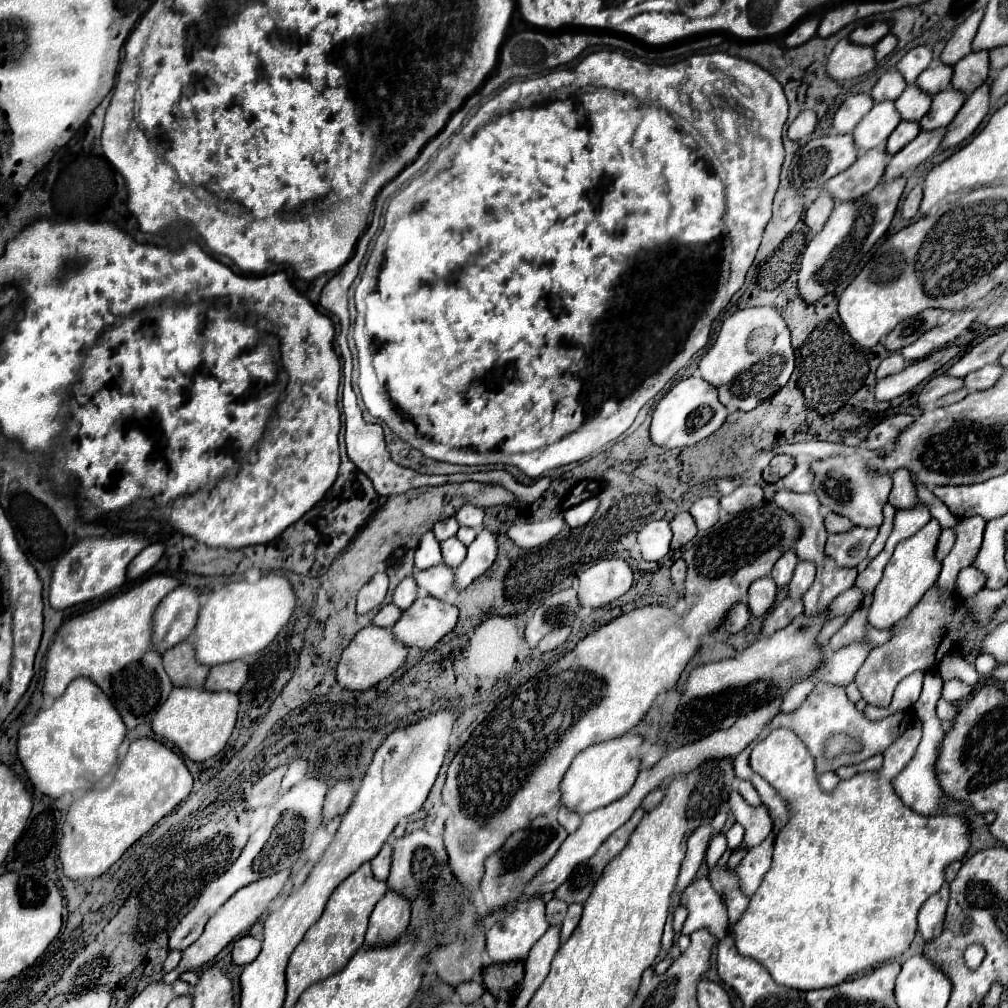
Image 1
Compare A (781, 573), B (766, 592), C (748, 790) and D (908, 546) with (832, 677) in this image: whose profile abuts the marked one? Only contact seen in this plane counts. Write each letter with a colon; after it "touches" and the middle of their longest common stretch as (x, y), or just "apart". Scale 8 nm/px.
A: apart
B: apart
C: apart
D: touches (878, 628)

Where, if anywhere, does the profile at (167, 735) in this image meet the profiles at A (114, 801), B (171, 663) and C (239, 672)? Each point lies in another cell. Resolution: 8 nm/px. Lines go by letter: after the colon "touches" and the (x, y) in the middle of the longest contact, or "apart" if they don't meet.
A: touches (169, 746)
B: touches (187, 687)
C: touches (219, 691)

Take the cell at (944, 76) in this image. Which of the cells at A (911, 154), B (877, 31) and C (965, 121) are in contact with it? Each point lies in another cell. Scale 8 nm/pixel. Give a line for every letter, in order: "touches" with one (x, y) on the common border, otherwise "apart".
A: apart
B: apart
C: apart

